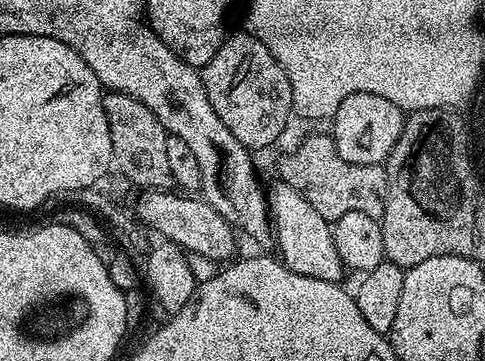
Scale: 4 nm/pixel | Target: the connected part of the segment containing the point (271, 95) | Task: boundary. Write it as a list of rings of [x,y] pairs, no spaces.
[[[251,33],[229,34],[214,57],[202,68],[206,97],[214,105],[214,113],[222,117],[222,125],[242,141],[242,145],[259,153],[284,131],[288,118],[293,118],[290,77],[274,61],[270,49]]]

